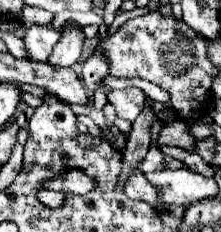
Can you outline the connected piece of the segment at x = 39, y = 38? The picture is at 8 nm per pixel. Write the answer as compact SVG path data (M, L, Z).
M33 25L25 31L23 43L27 51L27 59L31 61L47 61L53 45L59 41L61 31L53 29L51 25Z

